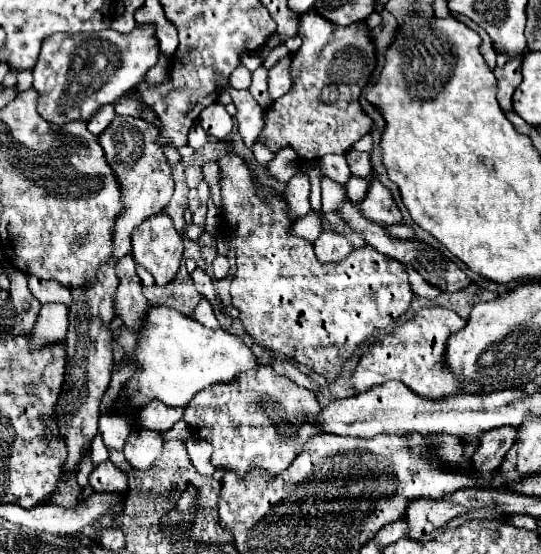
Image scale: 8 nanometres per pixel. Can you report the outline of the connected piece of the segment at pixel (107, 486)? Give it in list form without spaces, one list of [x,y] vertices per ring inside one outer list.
[[[104,461],[94,467],[90,475],[90,485],[94,491],[100,493],[126,493],[128,491],[128,477],[112,465],[112,461]]]

